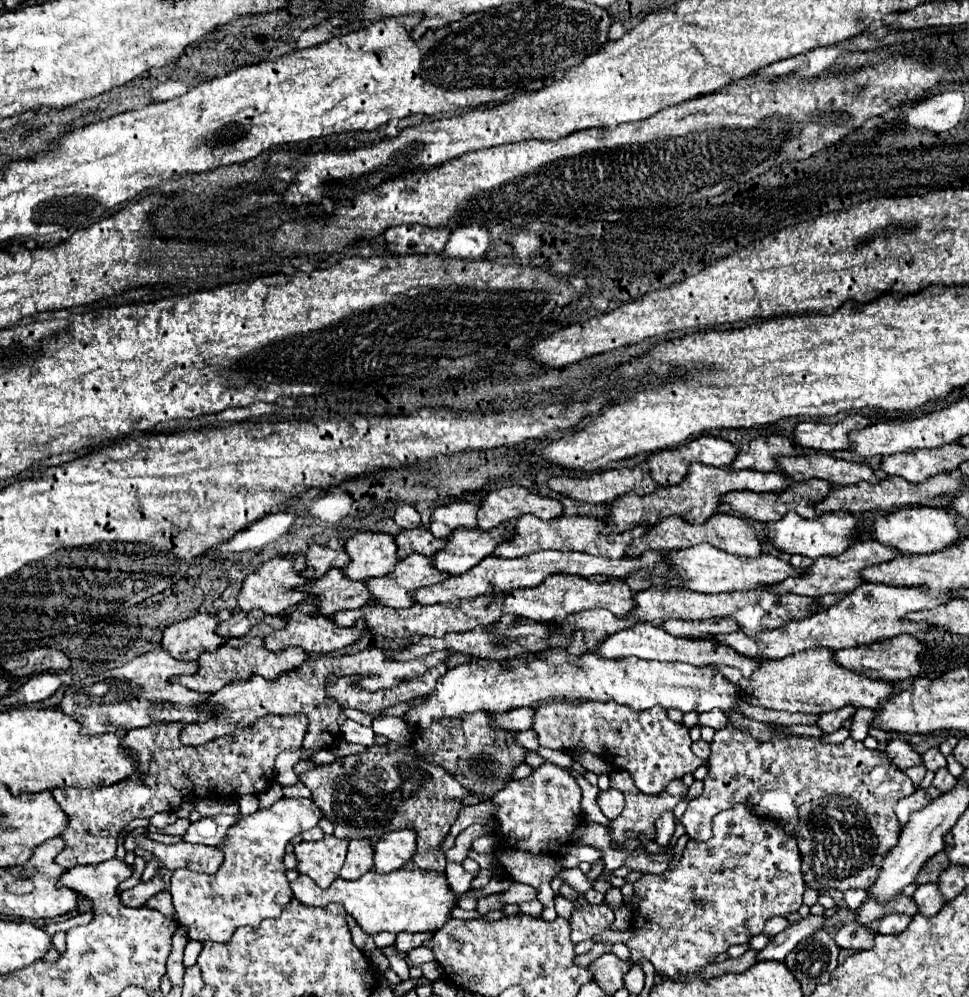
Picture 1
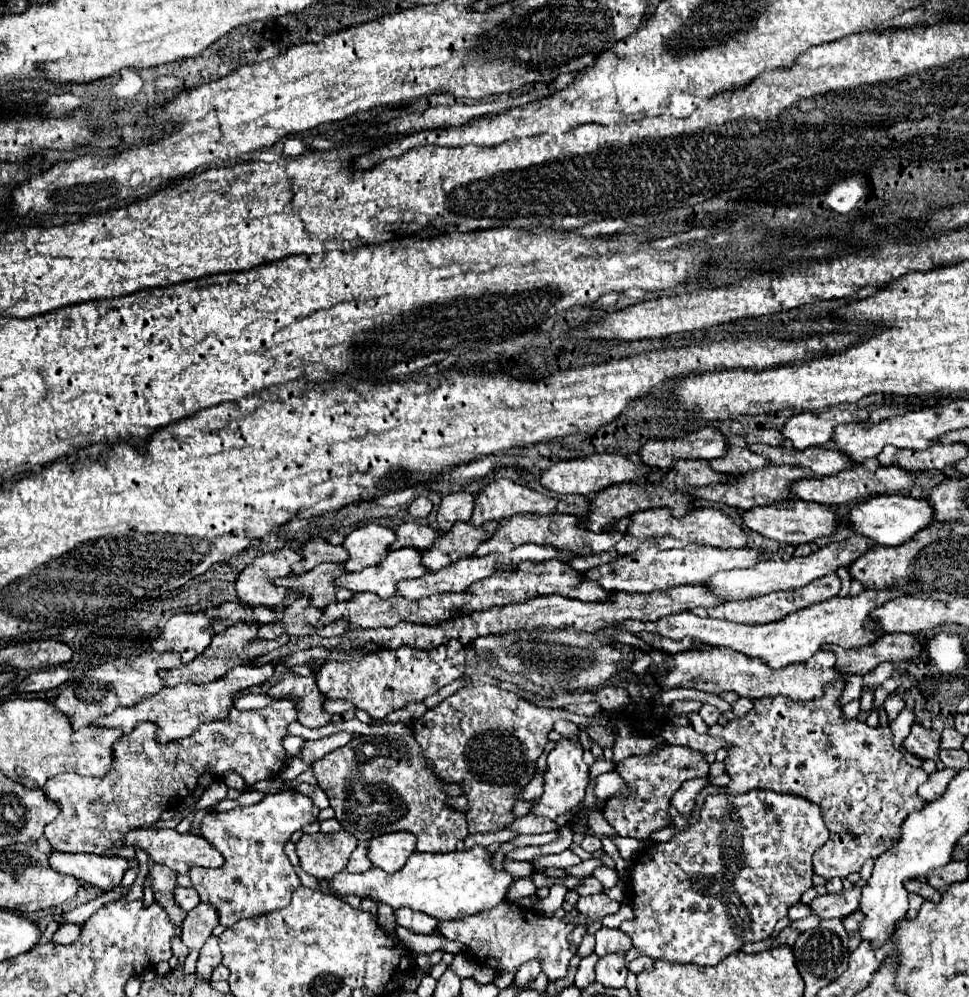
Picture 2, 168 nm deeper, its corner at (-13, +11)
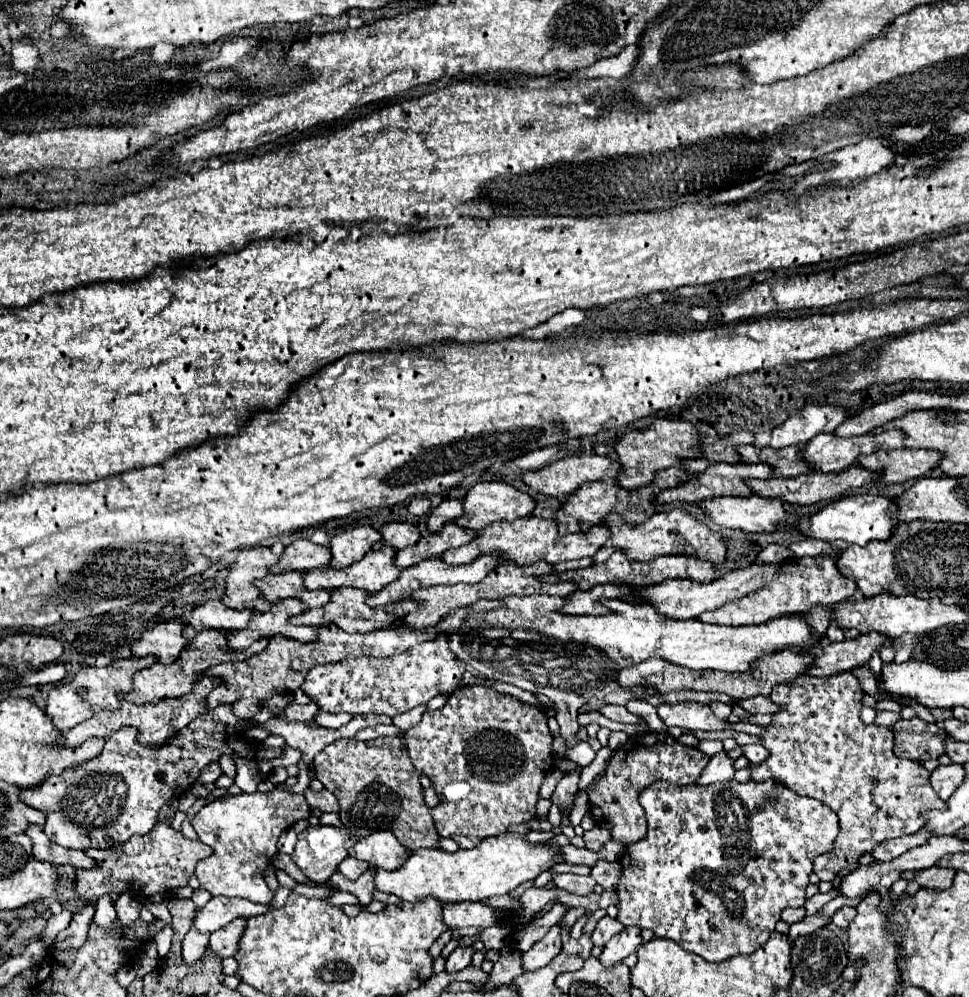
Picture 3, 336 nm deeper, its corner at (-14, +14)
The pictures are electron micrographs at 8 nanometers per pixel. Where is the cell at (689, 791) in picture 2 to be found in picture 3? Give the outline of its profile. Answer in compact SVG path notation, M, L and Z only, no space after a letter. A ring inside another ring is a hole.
M726 750L714 754L706 766L706 770L702 772L702 776L698 778L698 784L714 784L714 782L722 782L722 780L730 780L734 778L734 762L732 758L728 758Z

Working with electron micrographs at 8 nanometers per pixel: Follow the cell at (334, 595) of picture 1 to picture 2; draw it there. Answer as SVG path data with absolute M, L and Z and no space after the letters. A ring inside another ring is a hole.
M321 563L313 571L291 575L277 579L277 585L289 587L299 595L309 595L313 607L325 609L333 601L349 601L355 593L345 587L335 587L335 579L345 575L345 567L341 563Z

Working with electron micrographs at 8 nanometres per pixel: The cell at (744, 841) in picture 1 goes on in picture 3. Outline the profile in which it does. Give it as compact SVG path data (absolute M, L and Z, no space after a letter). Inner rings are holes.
M658 780L640 792L638 802L644 808L644 814L648 820L648 834L644 840L628 844L624 848L624 854L620 856L622 878L620 878L620 884L616 888L618 898L620 898L618 920L626 926L638 924L642 930L648 928L654 932L656 938L670 938L676 944L680 944L686 952L698 954L708 962L722 962L722 960L728 960L728 958L738 956L738 954L744 954L744 956L752 954L754 950L758 950L766 942L766 938L774 930L776 922L780 920L780 914L784 908L802 908L806 902L804 890L808 886L812 862L816 856L832 850L836 834L838 834L838 816L828 806L824 806L822 802L818 802L814 798L798 796L796 792L792 792L790 788L786 788L784 784L780 784L776 780L766 780L766 782L748 780L744 784L738 784L736 780L728 780L728 782L710 784L710 786L698 786L698 784L678 786L672 782Z

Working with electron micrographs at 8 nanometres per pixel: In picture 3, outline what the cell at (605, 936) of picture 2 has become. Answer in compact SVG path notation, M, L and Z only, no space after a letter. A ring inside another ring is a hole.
M604 916L602 920L598 920L596 930L592 932L592 942L594 942L594 946L604 946L614 934L618 934L622 930L624 930L624 924L622 922L618 922L616 918Z

